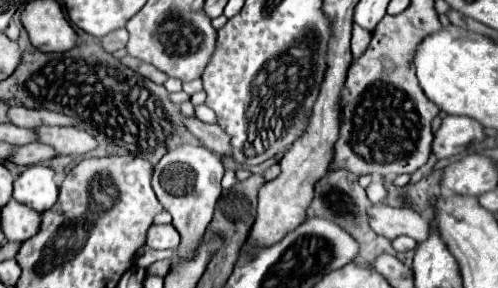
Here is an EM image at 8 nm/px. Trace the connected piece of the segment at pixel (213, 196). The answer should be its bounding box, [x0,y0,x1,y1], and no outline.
[152,144,224,254]

